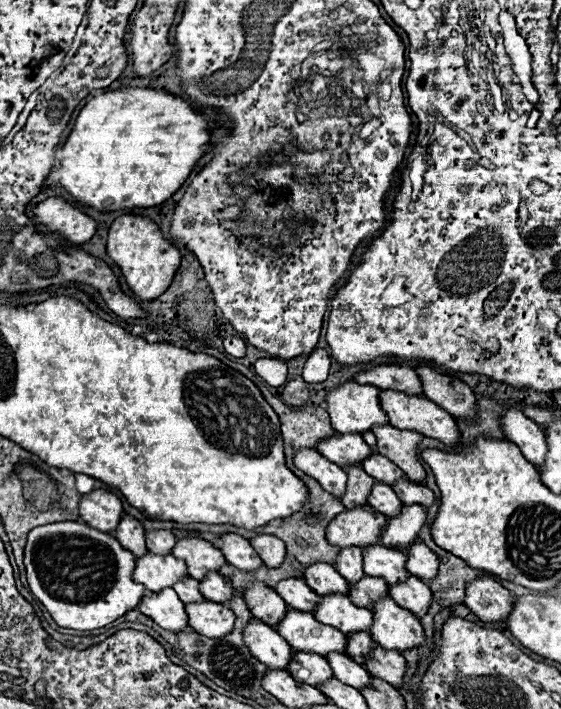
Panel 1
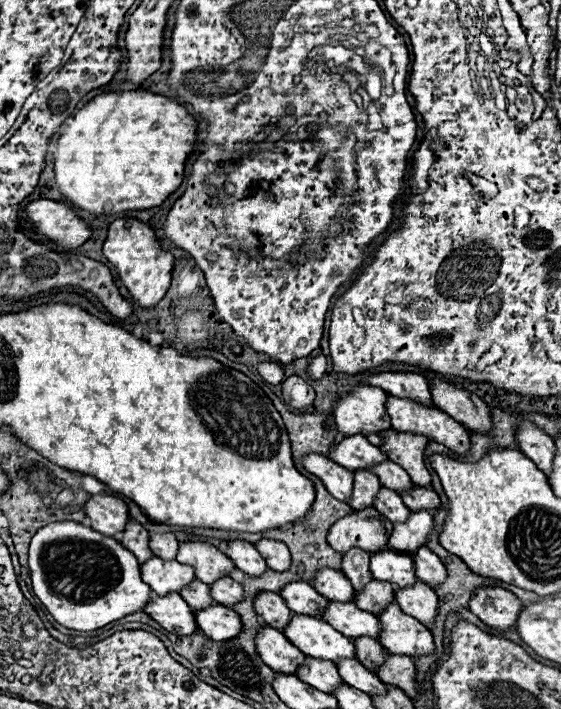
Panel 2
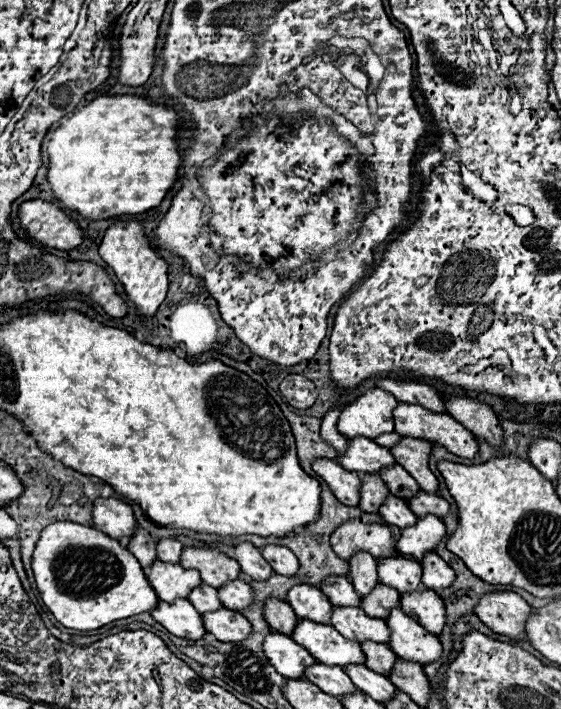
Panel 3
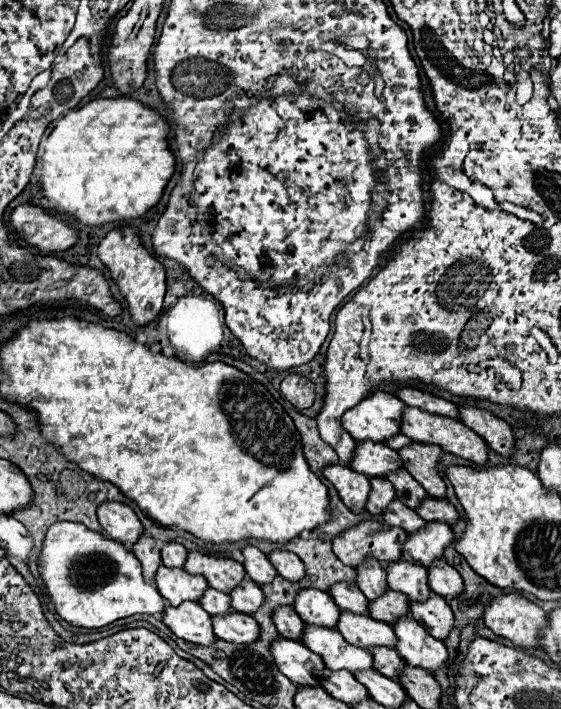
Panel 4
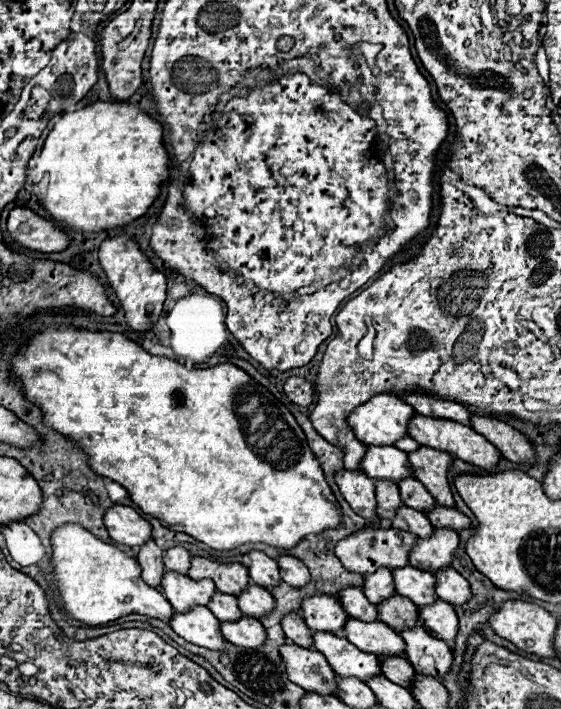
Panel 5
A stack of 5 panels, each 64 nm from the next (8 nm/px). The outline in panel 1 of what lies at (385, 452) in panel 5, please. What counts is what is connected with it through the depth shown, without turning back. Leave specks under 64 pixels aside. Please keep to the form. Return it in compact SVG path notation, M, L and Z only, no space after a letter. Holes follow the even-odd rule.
M334 434L322 438L318 440L316 450L338 466L360 464L372 452L372 448L362 440L360 434Z

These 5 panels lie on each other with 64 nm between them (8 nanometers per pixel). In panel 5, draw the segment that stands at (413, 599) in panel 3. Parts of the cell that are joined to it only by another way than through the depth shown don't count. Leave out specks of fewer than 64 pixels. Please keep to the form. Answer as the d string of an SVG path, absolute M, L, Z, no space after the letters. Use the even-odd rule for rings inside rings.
M442 600L428 606L418 606L418 620L438 640L456 640L458 616L454 608Z

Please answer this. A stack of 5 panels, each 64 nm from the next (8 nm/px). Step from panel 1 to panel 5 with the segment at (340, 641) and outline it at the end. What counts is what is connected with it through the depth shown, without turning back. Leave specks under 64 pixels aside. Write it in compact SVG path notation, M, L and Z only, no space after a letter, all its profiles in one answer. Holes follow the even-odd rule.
M312 632L314 650L322 652L338 676L354 676L366 680L370 676L382 674L378 658L354 648L346 638L332 632Z

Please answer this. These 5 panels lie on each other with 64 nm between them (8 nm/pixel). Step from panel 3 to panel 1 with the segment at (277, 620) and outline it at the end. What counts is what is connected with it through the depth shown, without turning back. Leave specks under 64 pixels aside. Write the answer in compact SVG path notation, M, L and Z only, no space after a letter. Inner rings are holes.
M262 582L248 584L242 592L242 598L244 598L248 610L252 612L252 616L270 626L278 624L284 618L284 614L288 612L286 602L272 588L268 588Z

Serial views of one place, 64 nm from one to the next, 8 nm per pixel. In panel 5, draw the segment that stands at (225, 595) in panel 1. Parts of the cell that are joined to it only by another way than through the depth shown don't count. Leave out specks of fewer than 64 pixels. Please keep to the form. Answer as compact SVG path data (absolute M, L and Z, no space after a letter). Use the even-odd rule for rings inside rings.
M248 584L246 590L236 598L238 598L238 608L246 616L260 618L266 612L270 612L270 608L274 608L274 598L264 588L258 588L258 584Z

